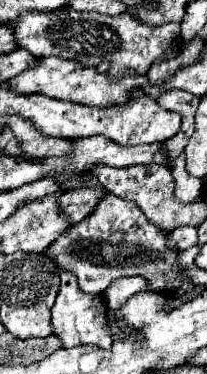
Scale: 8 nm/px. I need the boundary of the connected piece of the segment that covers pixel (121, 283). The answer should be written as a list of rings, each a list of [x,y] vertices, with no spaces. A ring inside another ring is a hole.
[[[139,276],[119,278],[103,293],[109,310],[118,310],[135,292],[145,292],[145,280]]]

